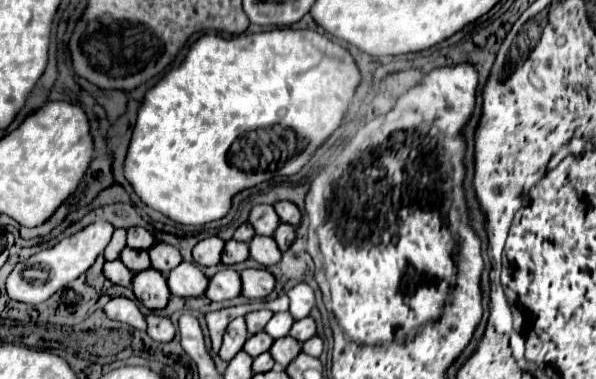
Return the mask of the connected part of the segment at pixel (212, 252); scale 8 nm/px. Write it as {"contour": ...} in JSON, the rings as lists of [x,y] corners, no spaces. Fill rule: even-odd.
{"contour":[[[210,236],[210,238],[200,240],[192,248],[192,258],[200,266],[212,266],[212,264],[218,264],[220,262],[222,248],[224,248],[224,240],[220,240],[218,236]]]}

